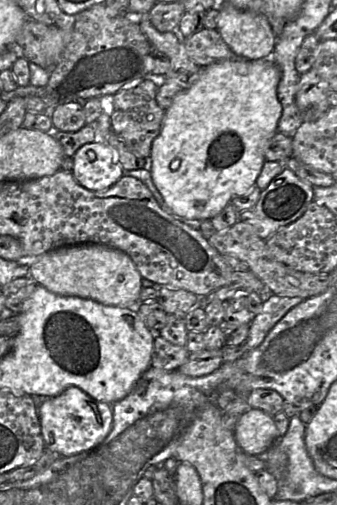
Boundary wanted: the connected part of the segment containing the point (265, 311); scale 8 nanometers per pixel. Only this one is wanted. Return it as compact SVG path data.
M272 294L265 300L262 303L261 311L254 315L250 323L248 338L243 344L246 346L247 352L259 346L275 324L303 300L305 299L301 297L279 296L277 294Z

